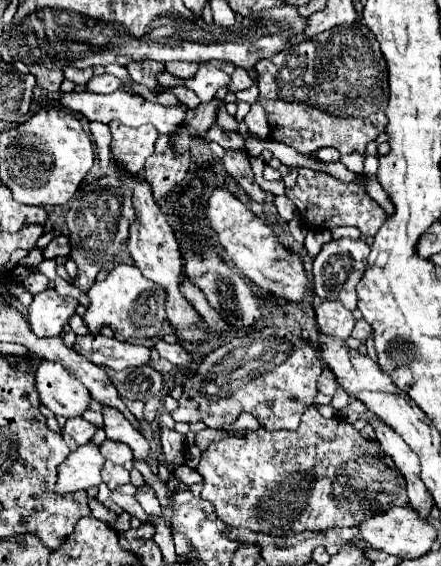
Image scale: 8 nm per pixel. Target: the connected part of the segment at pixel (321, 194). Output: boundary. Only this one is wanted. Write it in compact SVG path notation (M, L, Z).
M299 169L297 185L293 189L287 189L287 197L295 203L301 219L311 227L333 229L339 225L353 225L365 237L373 237L381 223L387 219L383 207L367 195L361 184L343 184L335 177L312 169Z

